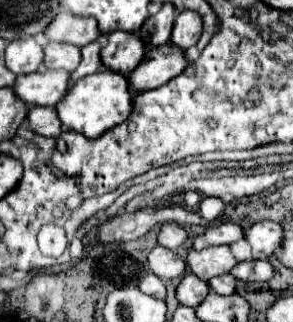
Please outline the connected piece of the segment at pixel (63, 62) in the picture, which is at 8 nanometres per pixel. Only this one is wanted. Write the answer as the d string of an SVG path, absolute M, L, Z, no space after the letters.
M49 42L45 46L45 68L63 68L73 72L81 62L81 48L75 44Z

